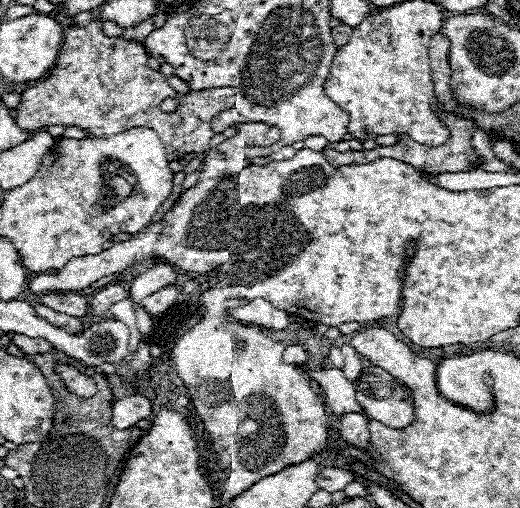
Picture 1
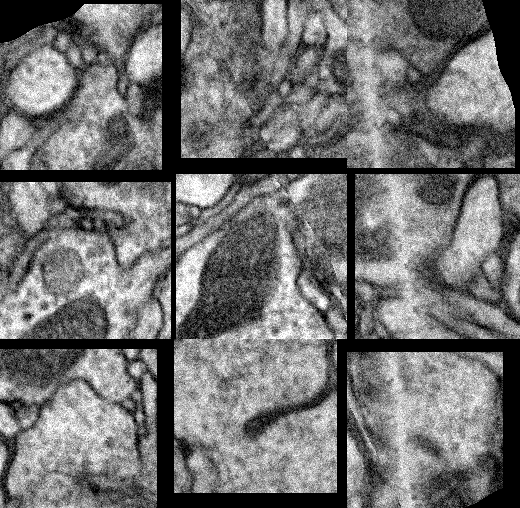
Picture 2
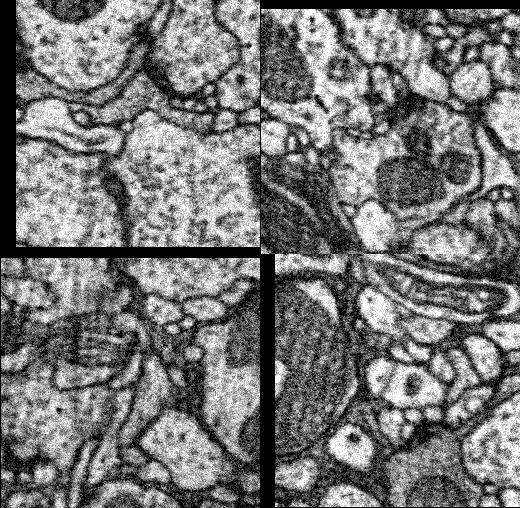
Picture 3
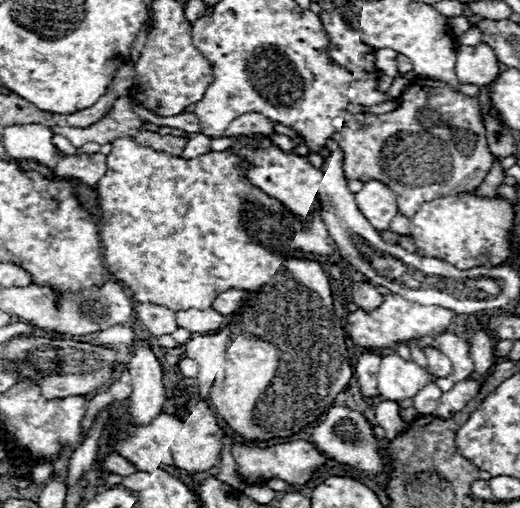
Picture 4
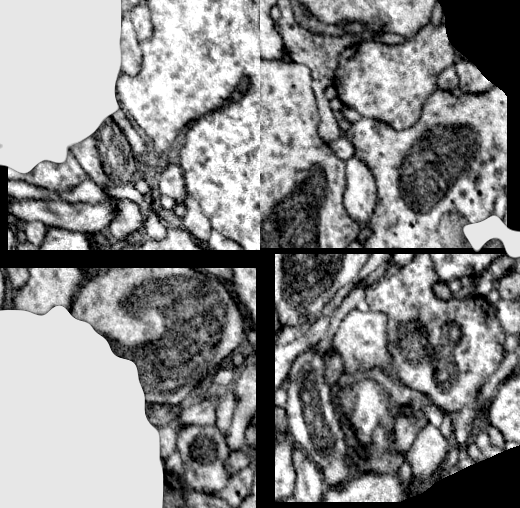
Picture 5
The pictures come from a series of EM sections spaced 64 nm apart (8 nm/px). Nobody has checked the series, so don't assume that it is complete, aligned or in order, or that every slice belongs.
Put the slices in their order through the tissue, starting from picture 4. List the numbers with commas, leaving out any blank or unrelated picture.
4, 3, 5, 2, 1

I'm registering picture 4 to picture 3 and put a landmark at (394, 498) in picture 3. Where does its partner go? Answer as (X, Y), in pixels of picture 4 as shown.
(386, 485)

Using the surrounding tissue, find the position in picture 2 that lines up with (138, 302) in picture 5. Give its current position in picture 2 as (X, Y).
(387, 242)

